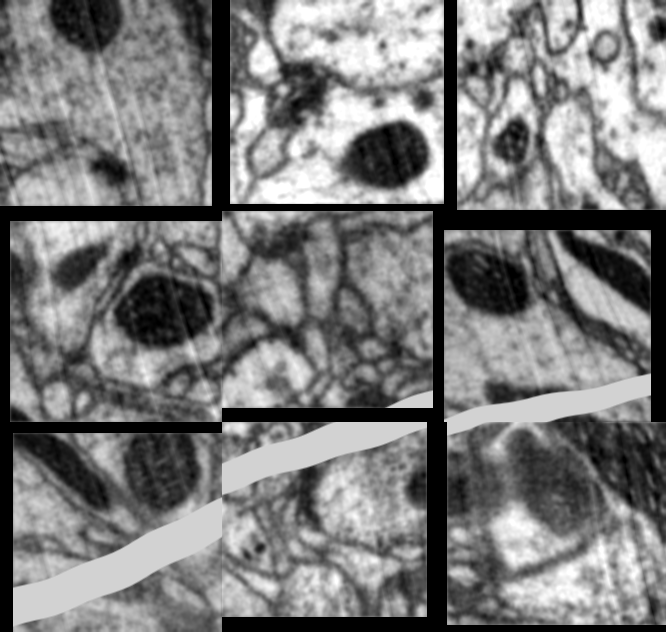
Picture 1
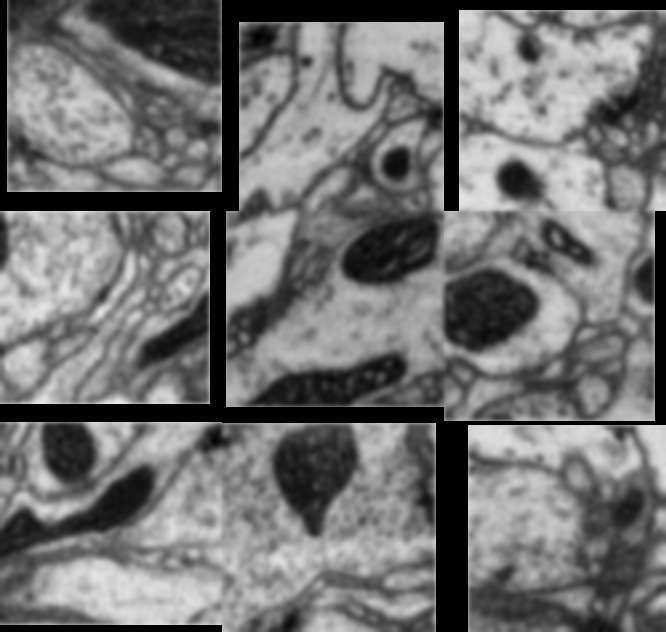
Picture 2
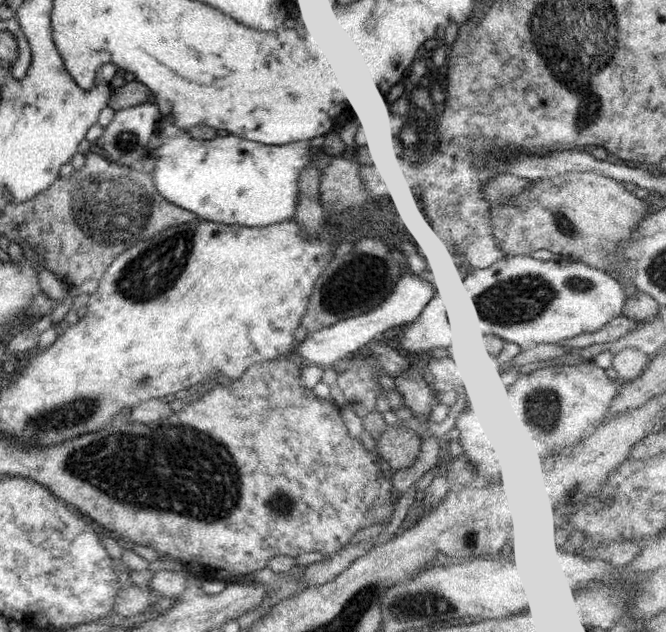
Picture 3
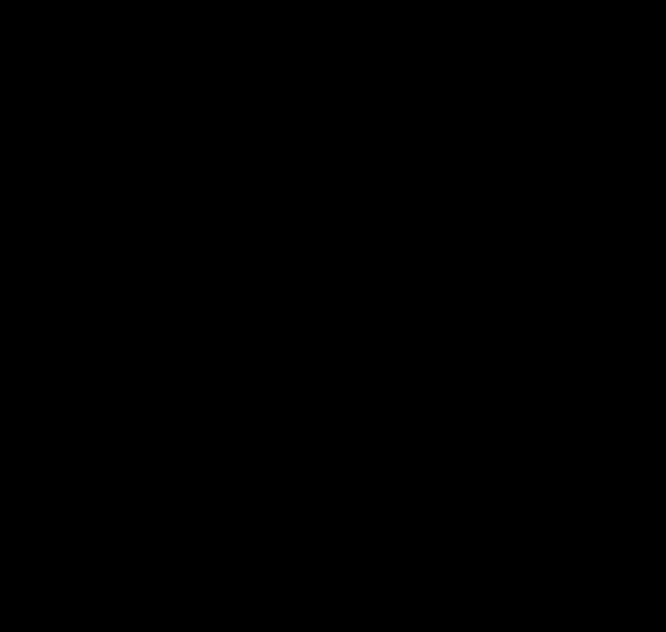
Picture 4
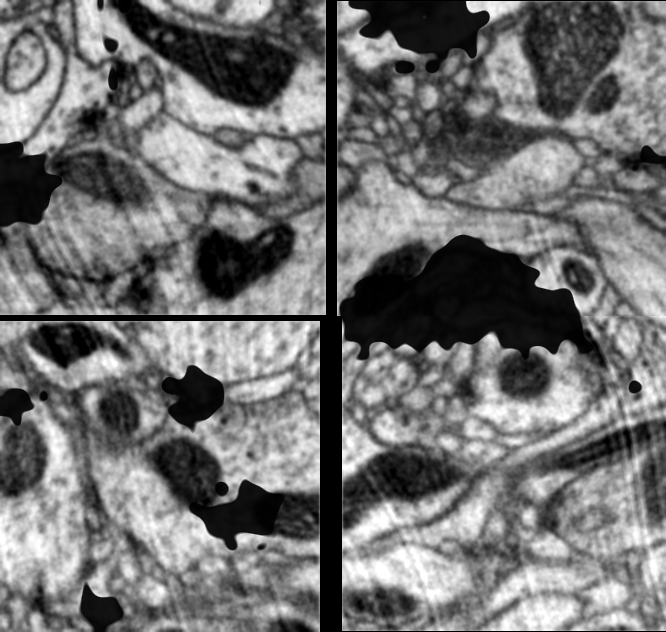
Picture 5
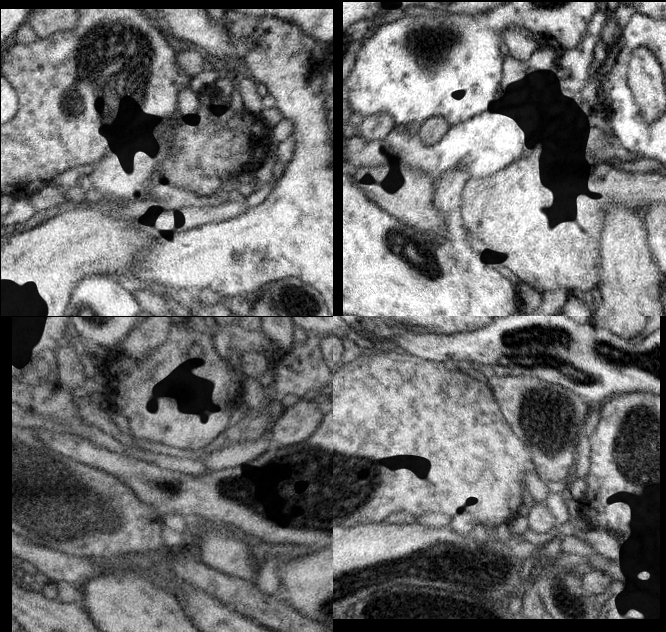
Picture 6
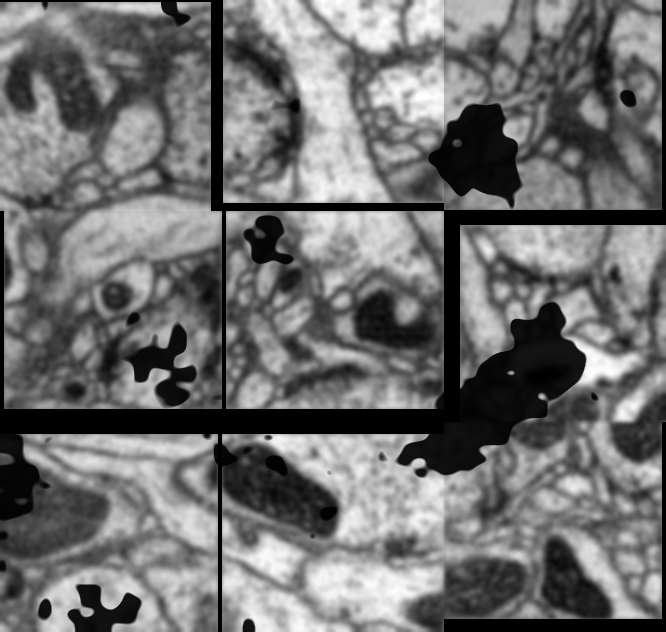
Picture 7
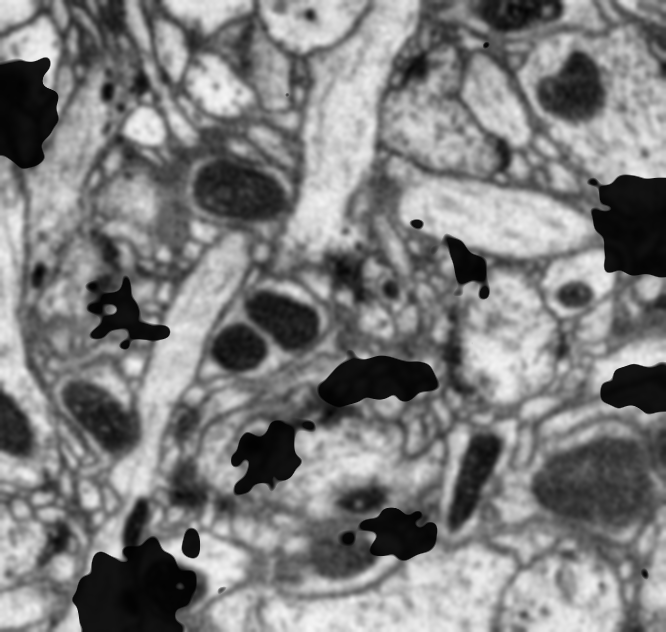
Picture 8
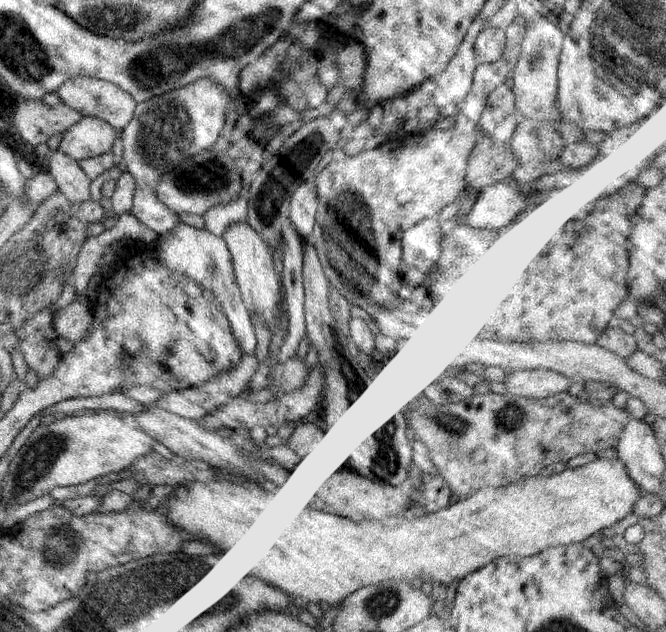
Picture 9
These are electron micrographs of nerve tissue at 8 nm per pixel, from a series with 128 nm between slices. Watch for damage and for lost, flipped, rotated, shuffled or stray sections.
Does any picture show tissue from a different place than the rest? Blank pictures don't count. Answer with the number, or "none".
9

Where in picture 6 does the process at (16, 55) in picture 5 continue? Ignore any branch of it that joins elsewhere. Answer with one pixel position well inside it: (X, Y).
(645, 78)

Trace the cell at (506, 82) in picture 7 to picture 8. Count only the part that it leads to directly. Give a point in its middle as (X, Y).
(170, 49)

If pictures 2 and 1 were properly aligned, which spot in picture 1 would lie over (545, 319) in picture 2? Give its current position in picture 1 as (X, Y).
(114, 318)

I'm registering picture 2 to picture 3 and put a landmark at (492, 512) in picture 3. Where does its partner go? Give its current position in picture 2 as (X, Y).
(67, 509)

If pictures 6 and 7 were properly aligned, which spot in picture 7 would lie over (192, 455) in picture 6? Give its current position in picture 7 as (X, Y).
(155, 453)

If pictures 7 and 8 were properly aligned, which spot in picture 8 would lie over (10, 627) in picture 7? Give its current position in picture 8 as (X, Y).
(638, 625)

